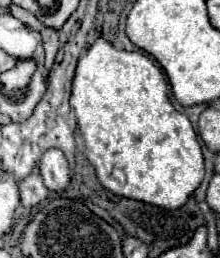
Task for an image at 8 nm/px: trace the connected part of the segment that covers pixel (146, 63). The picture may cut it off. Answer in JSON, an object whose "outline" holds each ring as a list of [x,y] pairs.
{"outline":[[[97,38],[77,62],[69,106],[77,116],[77,126],[87,148],[85,154],[93,164],[99,182],[109,192],[155,204],[165,210],[177,210],[203,180],[203,154],[191,120],[173,108],[167,96],[165,76],[147,54],[117,50],[107,40]]]}

